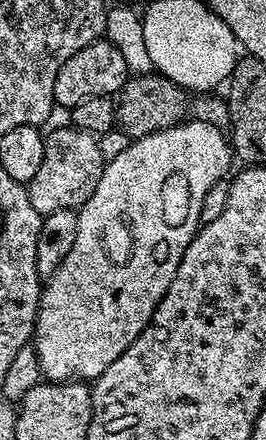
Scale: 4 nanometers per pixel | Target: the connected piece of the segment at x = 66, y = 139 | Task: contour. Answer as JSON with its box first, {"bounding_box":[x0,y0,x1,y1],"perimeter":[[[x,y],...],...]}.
{"bounding_box":[26,127,105,217],"perimeter":[[[66,127],[46,133],[43,142],[45,158],[41,158],[41,167],[37,169],[37,174],[33,174],[31,183],[26,185],[29,202],[33,202],[33,210],[37,210],[42,217],[57,210],[82,208],[93,190],[97,190],[97,182],[101,182],[105,161],[98,139],[90,136],[88,132],[82,132],[80,128]]]}

